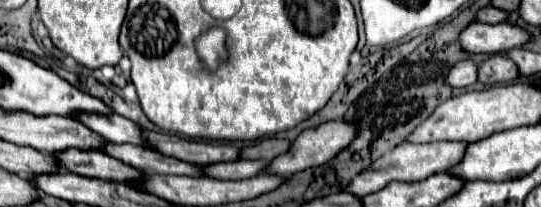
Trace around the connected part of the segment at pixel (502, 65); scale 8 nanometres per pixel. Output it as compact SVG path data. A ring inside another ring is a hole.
M491 56L479 64L477 82L481 84L503 84L519 76L517 66L507 56Z

